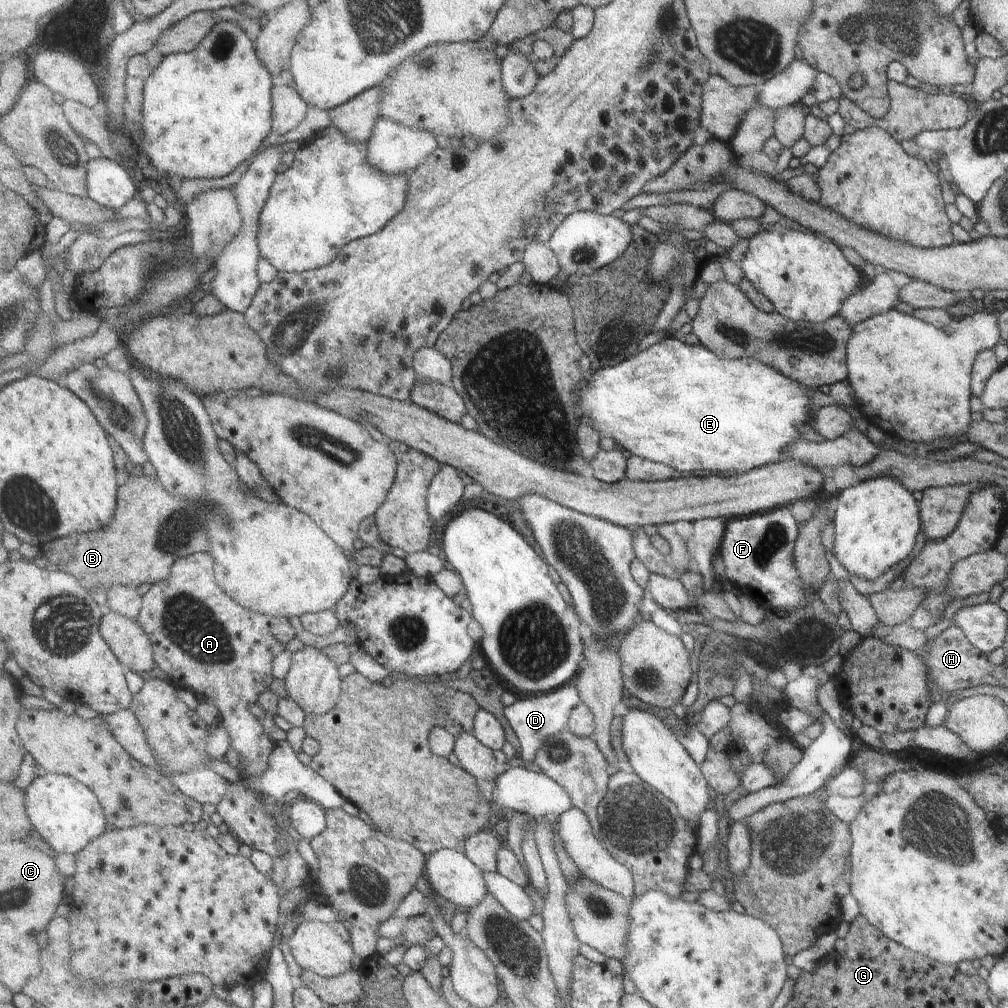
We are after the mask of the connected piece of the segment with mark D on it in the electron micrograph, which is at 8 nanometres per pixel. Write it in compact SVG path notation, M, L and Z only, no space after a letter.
M575 683L563 685L548 694L541 693L533 698L523 698L514 705L505 707L506 717L510 720L513 730L517 733L521 743L522 760L525 765L535 762L537 752L546 743L546 740L557 736L568 728L571 713L576 706L582 703L581 695Z

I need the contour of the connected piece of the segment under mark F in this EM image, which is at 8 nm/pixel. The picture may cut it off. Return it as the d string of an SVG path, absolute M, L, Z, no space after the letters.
M788 506L726 520L717 552L725 567L725 580L771 610L779 608L787 611L805 605L804 594L807 591L815 593L819 587L805 585L796 571L793 549L798 533L797 523Z

